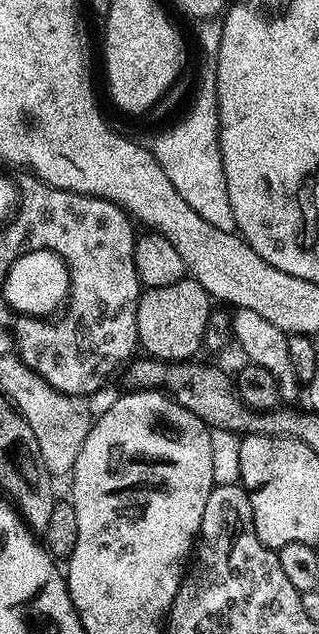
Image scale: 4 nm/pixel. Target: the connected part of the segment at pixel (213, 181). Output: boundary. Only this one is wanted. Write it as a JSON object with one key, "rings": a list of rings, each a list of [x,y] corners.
{"rings":[[[211,17],[201,20],[202,37],[196,41],[196,47],[202,50],[206,58],[206,68],[202,71],[202,88],[194,95],[194,104],[186,111],[186,116],[175,127],[167,129],[152,142],[152,150],[160,169],[168,176],[168,181],[176,185],[176,193],[216,229],[234,231],[232,205],[228,201],[228,189],[224,181],[224,165],[218,144],[218,94],[216,93],[216,65],[222,36],[222,19]]]}

